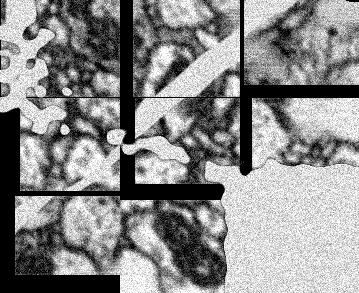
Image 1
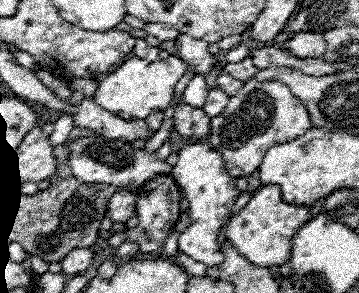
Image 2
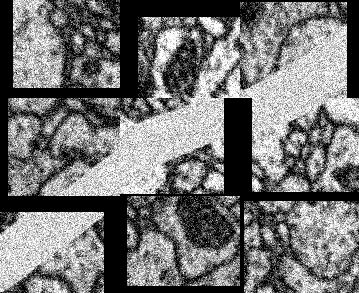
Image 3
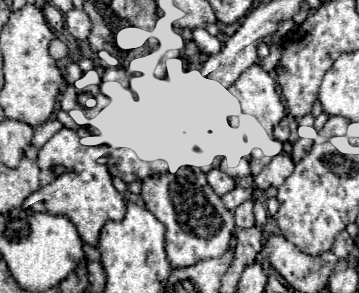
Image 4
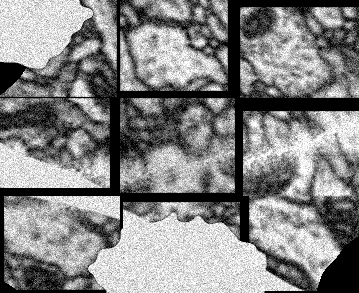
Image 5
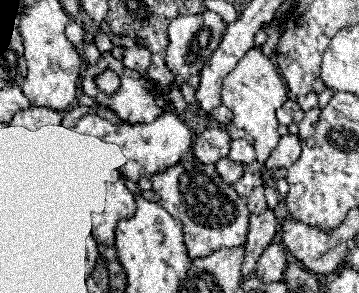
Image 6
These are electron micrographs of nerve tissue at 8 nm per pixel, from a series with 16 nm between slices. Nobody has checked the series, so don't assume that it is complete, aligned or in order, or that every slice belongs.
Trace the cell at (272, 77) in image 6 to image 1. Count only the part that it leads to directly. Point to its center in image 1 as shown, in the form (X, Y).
(258, 136)

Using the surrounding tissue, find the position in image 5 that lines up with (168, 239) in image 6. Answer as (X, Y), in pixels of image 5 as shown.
(283, 210)

